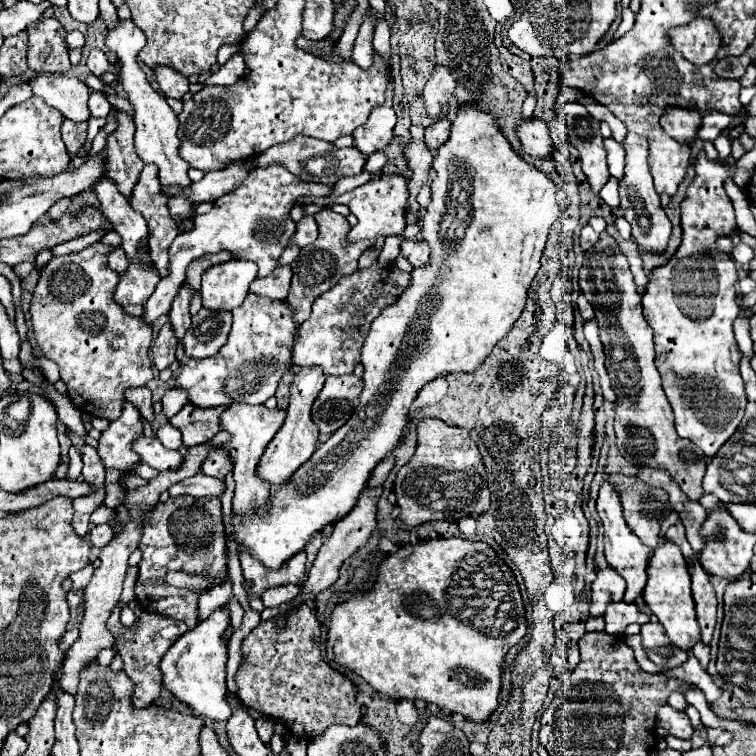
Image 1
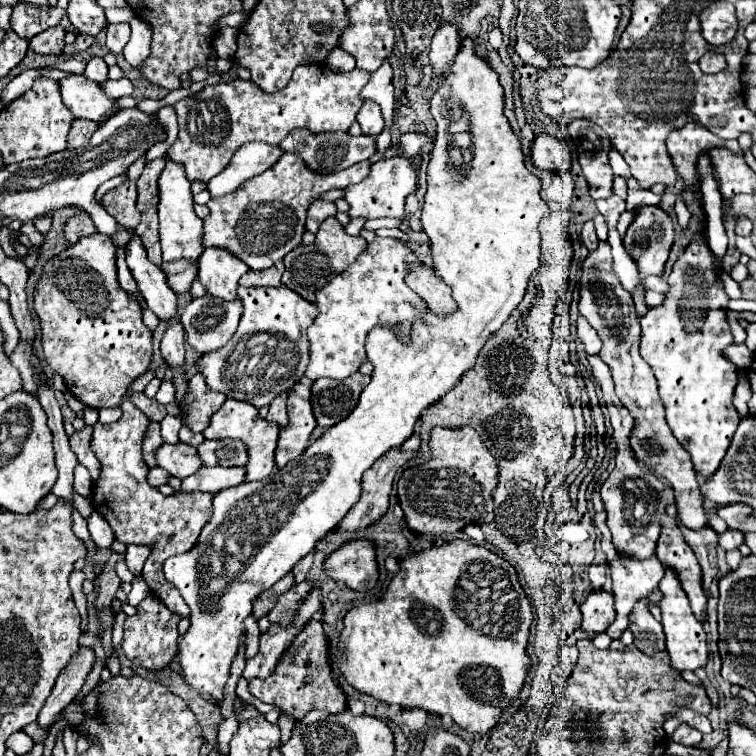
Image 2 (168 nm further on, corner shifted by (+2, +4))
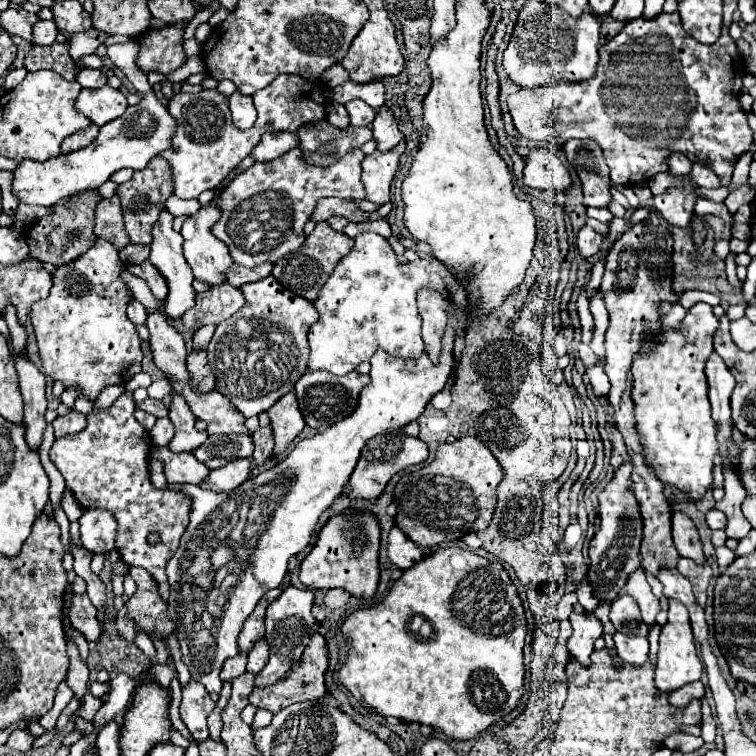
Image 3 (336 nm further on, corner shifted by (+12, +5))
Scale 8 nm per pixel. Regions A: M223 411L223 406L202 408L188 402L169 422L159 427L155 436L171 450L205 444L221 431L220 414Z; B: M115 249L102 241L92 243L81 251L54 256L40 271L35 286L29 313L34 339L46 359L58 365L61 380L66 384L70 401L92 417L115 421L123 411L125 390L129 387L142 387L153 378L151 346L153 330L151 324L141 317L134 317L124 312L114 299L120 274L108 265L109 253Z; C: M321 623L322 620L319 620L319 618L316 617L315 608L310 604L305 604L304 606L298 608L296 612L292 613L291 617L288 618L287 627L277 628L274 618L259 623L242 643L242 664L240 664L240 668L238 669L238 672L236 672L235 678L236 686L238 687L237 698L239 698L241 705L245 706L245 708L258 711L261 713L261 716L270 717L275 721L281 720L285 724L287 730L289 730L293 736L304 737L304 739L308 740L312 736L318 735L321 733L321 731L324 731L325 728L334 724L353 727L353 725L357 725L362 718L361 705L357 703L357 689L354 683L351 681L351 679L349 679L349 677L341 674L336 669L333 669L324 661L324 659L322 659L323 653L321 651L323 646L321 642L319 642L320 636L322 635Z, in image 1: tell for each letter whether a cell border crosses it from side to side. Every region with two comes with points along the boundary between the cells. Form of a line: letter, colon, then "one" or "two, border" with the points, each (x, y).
A: two, border (168, 422), (180, 432), (184, 448)
B: one
C: one

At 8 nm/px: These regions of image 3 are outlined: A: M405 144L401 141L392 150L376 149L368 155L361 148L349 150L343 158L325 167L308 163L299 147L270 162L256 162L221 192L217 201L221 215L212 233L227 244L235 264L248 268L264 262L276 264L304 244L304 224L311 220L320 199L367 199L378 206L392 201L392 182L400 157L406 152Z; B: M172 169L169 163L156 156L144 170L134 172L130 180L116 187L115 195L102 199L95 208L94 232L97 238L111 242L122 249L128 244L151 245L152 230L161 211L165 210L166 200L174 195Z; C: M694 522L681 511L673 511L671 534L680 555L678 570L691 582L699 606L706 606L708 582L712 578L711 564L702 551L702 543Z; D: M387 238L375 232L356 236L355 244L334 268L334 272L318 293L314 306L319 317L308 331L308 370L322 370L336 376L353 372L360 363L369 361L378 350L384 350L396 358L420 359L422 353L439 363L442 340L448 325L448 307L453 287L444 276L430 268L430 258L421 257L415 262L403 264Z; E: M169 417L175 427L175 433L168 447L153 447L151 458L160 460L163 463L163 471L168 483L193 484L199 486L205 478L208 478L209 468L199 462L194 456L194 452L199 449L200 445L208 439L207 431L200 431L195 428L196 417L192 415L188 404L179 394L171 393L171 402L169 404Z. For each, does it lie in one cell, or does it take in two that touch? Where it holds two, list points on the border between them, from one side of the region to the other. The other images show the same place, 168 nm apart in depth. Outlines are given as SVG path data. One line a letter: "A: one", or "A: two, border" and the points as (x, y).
A: two, border (365, 155), (360, 165), (360, 181), (366, 198)
B: two, border (115, 195), (119, 197), (124, 229), (131, 242)
C: two, border (680, 558), (688, 557), (699, 564), (706, 563)
D: two, border (448, 298), (426, 288), (417, 293), (416, 307), (425, 352)
E: two, border (167, 448), (174, 452), (187, 451), (193, 453)

